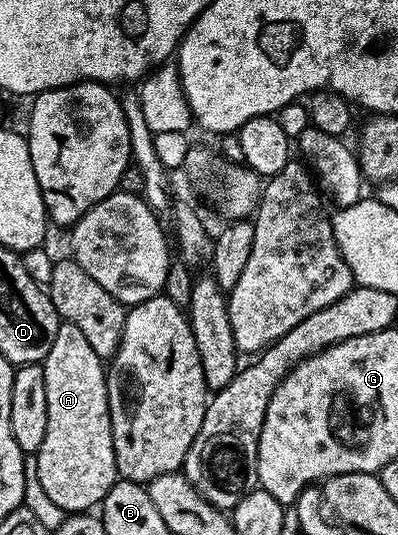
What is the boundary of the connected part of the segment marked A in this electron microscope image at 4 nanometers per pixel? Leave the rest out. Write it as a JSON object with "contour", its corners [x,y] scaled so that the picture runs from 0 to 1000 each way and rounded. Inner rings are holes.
{"contour":[[[168,604],[146,611],[146,626],[136,626],[136,649],[126,649],[106,680],[116,708],[116,821],[106,821],[106,836],[85,849],[95,858],[95,897],[116,925],[126,925],[126,933],[146,940],[163,961],[216,959],[239,953],[239,944],[244,950],[259,938],[296,897],[271,766],[266,682],[236,649],[226,649],[216,626],[206,626],[196,611]]]}

